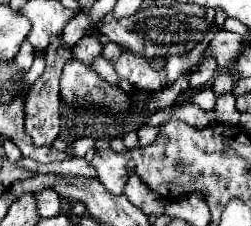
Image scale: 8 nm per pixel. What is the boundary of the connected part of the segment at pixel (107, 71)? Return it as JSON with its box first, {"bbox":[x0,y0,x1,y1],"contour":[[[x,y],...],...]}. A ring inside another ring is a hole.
{"bbox":[92,57,120,85],"contour":[[[98,57],[96,63],[92,65],[92,69],[94,69],[100,77],[104,77],[108,83],[112,83],[112,85],[118,85],[118,83],[120,83],[120,75],[116,73],[116,69],[112,69],[112,63],[110,63],[106,57]]]}

